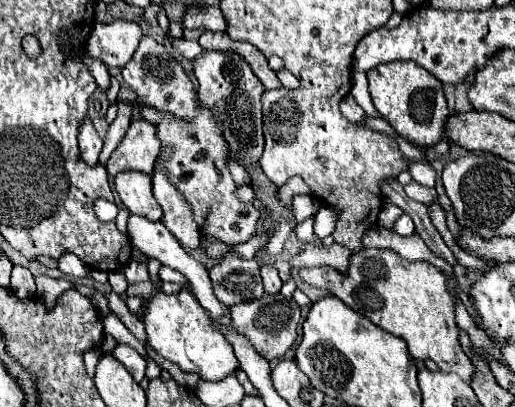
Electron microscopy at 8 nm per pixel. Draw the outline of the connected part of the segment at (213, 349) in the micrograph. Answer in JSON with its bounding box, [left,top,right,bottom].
[144,290,238,380]

